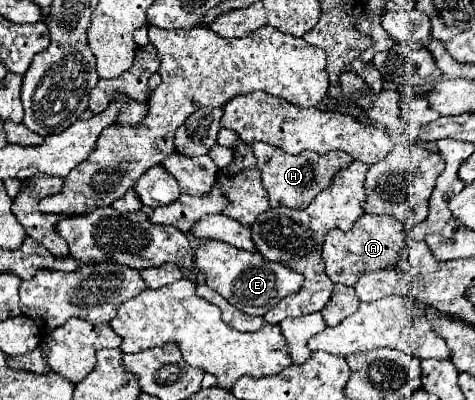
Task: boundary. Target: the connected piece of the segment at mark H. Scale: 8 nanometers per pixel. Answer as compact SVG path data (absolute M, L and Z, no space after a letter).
M255 143L253 151L257 157L257 167L261 171L261 181L263 187L267 189L271 207L281 207L281 205L291 209L307 207L321 191L325 191L331 185L335 173L341 171L343 167L349 167L349 163L353 161L351 155L343 155L343 151L331 151L325 155L301 151L299 155L287 155L279 147L267 143Z

